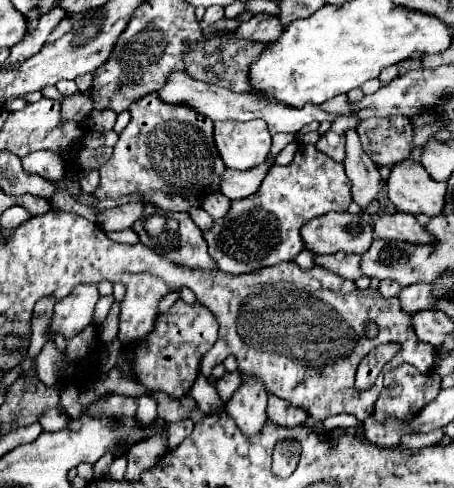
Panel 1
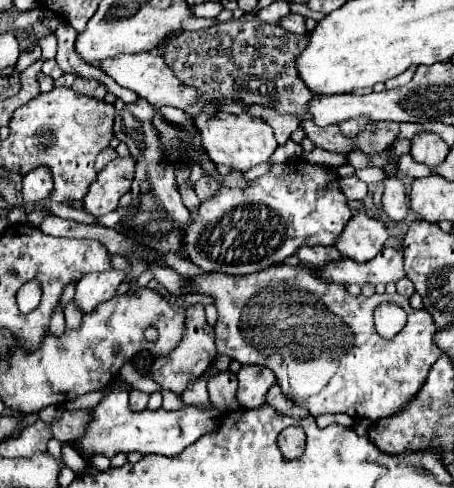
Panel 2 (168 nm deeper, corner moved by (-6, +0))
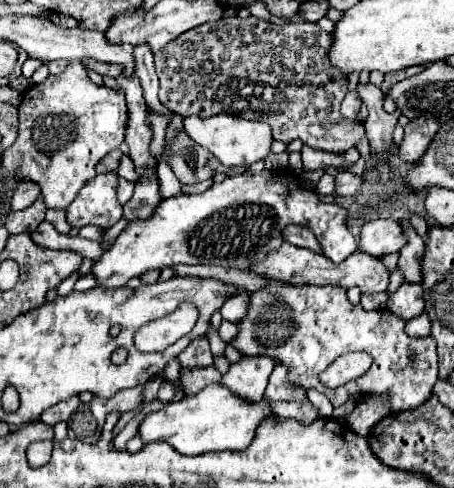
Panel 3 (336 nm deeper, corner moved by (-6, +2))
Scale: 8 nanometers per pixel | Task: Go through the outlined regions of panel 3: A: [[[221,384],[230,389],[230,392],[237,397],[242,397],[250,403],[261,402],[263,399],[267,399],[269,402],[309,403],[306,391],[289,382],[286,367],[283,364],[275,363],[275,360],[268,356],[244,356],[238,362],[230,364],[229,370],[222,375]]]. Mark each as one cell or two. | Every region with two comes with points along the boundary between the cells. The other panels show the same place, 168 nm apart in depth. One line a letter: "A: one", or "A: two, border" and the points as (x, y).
A: two, border (275, 363), (264, 389), (264, 398)

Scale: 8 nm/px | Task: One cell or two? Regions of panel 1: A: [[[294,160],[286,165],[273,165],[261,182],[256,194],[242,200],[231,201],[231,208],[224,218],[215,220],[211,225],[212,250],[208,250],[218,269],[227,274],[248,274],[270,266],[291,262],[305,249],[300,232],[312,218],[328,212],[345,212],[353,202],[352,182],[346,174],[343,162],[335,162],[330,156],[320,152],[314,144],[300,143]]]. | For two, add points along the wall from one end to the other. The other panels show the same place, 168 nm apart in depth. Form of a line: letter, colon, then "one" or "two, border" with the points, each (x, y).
A: one

